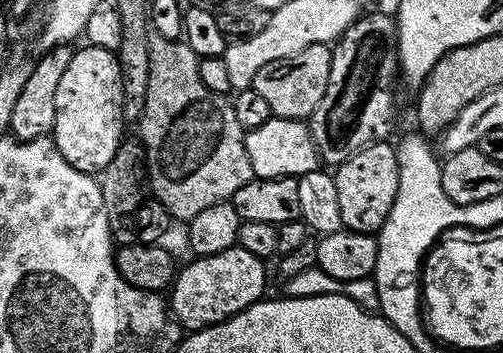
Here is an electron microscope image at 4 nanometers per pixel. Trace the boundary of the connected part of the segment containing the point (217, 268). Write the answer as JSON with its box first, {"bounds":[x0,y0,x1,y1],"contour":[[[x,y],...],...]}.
{"bounds":[168,246,267,329],"contour":[[[235,246],[220,254],[200,256],[191,261],[183,272],[181,269],[175,275],[168,292],[169,311],[183,329],[211,328],[213,324],[231,320],[237,312],[263,299],[267,265],[256,258],[256,254],[248,254],[248,250]]]}

